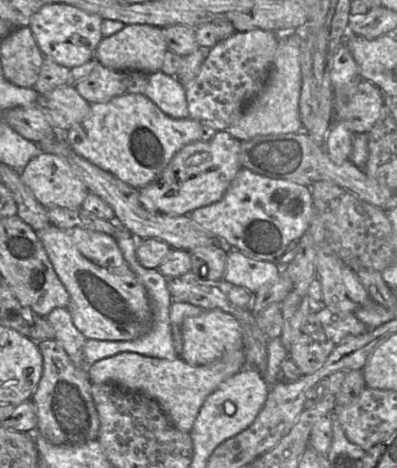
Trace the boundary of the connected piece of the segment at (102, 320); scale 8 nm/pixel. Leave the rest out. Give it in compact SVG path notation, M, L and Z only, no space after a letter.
M52 224L36 233L57 276L69 293L68 310L72 321L87 339L128 341L149 332L153 324L153 313L147 292L127 264L113 236L83 228L61 229Z

